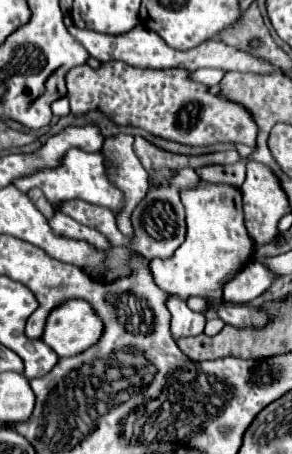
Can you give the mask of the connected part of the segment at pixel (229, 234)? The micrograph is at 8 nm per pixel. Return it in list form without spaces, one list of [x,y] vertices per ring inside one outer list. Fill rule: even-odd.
[[[200,179],[194,189],[182,189],[180,199],[186,209],[186,241],[176,249],[174,257],[150,261],[154,283],[168,295],[180,297],[184,301],[190,297],[206,299],[210,307],[216,309],[218,317],[228,325],[254,328],[270,323],[270,316],[262,308],[226,305],[222,297],[222,289],[230,277],[244,269],[244,265],[248,265],[254,255],[254,241],[244,225],[240,189],[226,183],[206,183]]]

